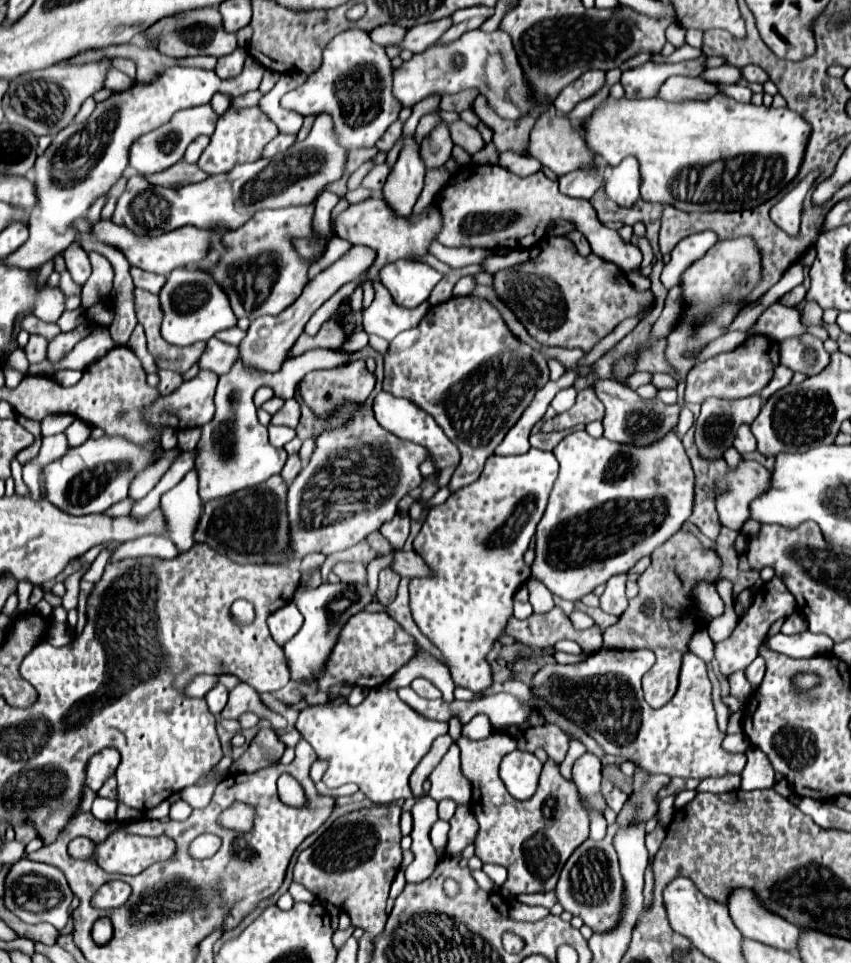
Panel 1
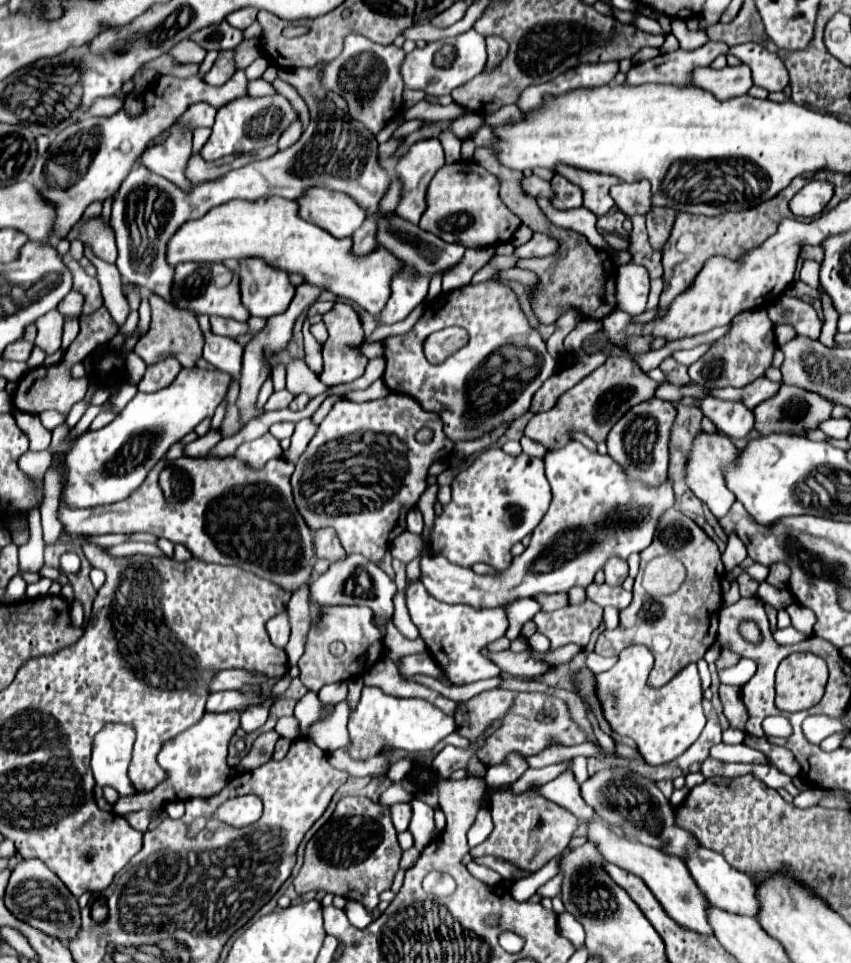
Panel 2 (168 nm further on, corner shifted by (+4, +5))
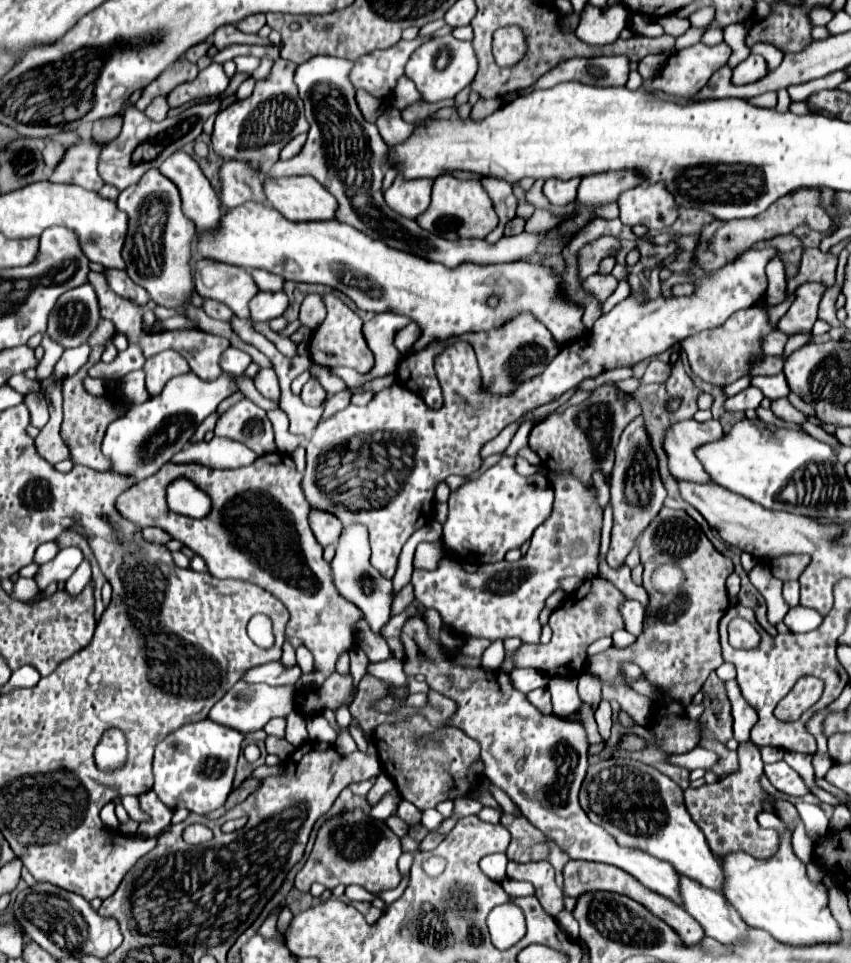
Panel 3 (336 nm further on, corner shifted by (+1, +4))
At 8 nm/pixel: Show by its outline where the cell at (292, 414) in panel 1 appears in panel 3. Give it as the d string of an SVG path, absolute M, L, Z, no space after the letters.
M310 378L310 380L304 384L300 398L302 398L304 404L308 404L308 406L320 406L320 404L324 404L324 400L328 398L328 392L322 388L322 384L320 384L316 378Z

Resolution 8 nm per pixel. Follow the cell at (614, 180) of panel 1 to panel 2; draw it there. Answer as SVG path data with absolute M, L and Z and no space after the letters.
M637 181L637 183L625 183L611 187L611 197L615 205L625 215L645 215L651 207L651 185L649 181Z

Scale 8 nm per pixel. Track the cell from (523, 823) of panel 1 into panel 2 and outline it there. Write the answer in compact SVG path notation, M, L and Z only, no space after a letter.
M539 785L529 787L519 795L511 789L491 789L487 807L495 827L481 845L471 849L471 857L477 859L481 855L497 855L525 873L533 873L547 865L553 857L561 855L569 847L569 841L579 827L579 819L571 811L539 795Z

